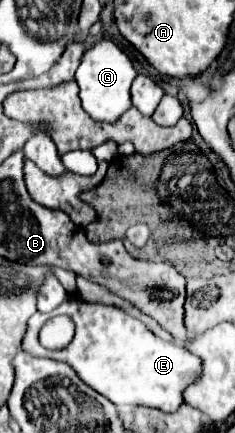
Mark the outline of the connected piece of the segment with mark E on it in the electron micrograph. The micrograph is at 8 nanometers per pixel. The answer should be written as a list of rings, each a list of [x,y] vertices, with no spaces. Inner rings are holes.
[[[77,294],[63,302],[53,314],[35,312],[29,318],[21,350],[69,364],[85,384],[107,396],[117,406],[151,406],[163,412],[177,412],[179,406],[185,404],[185,388],[201,376],[199,356],[187,352],[183,346],[157,338],[145,328],[143,322],[131,318],[123,310],[115,306],[87,304]],[[61,314],[73,320],[75,338],[63,350],[47,350],[39,344],[39,330],[49,318]]]

